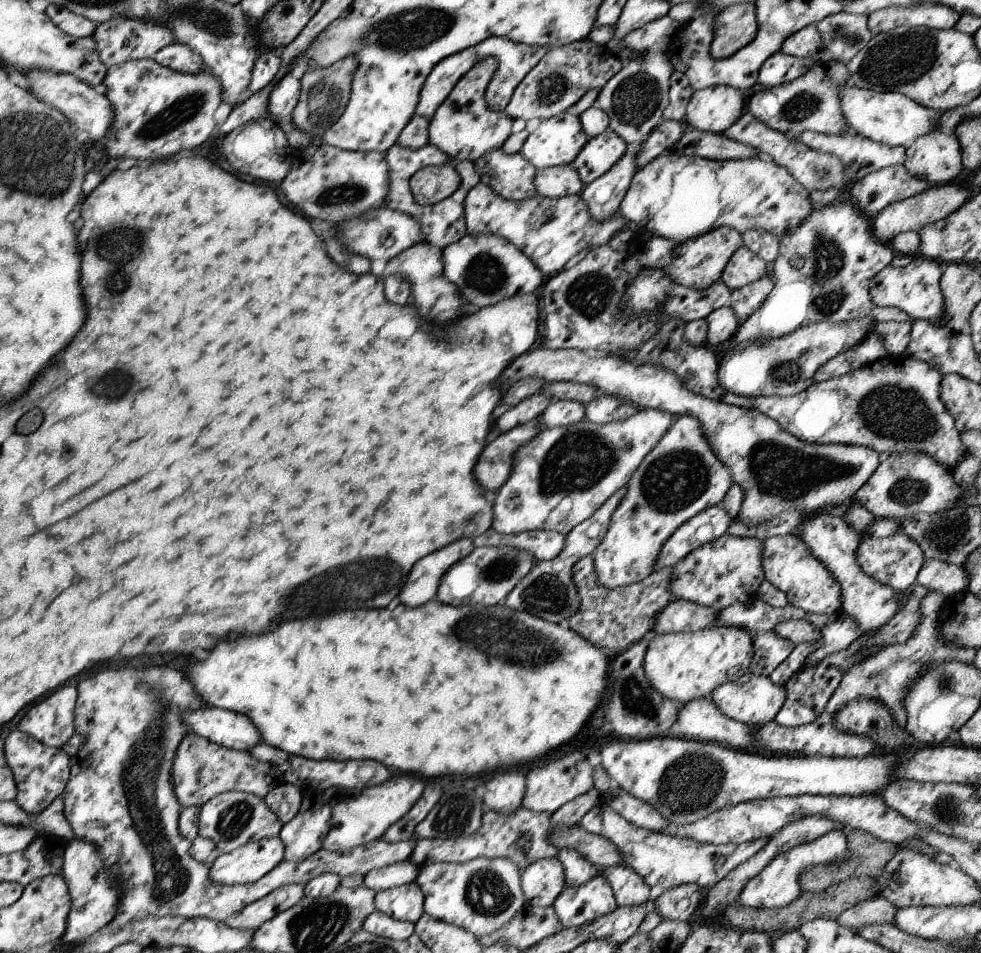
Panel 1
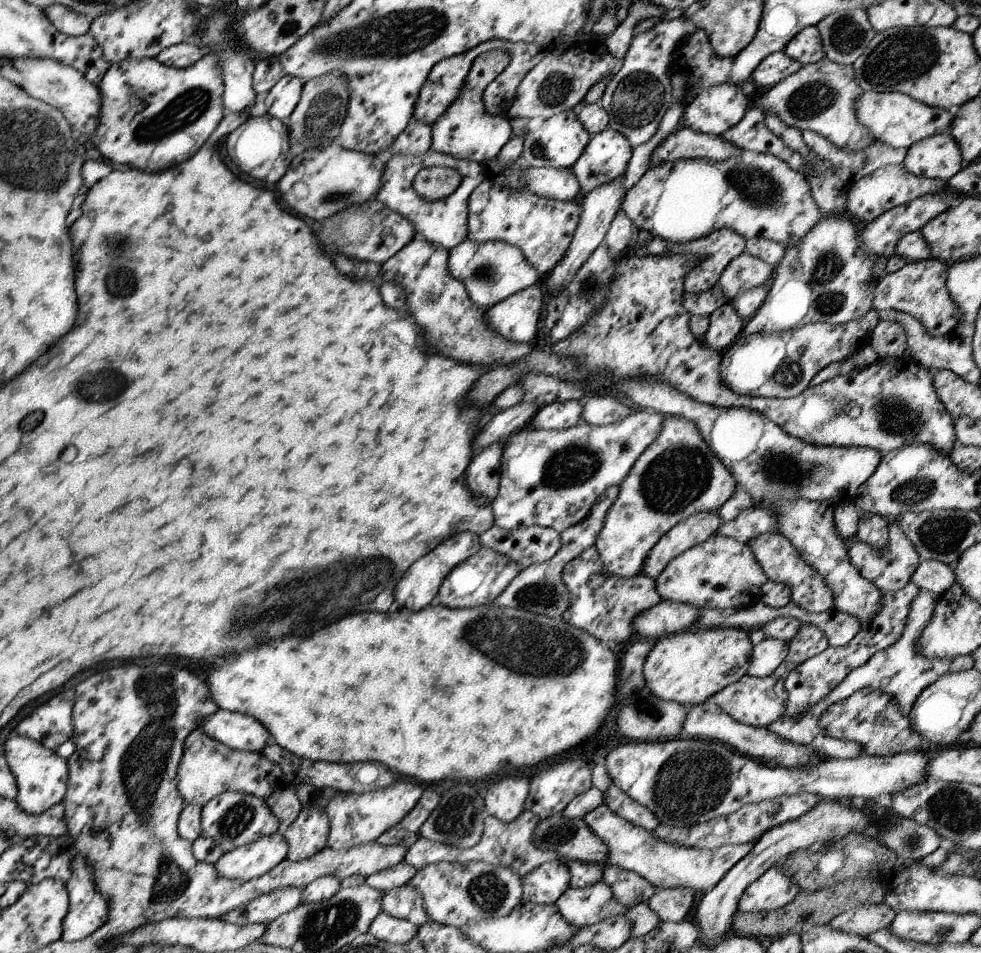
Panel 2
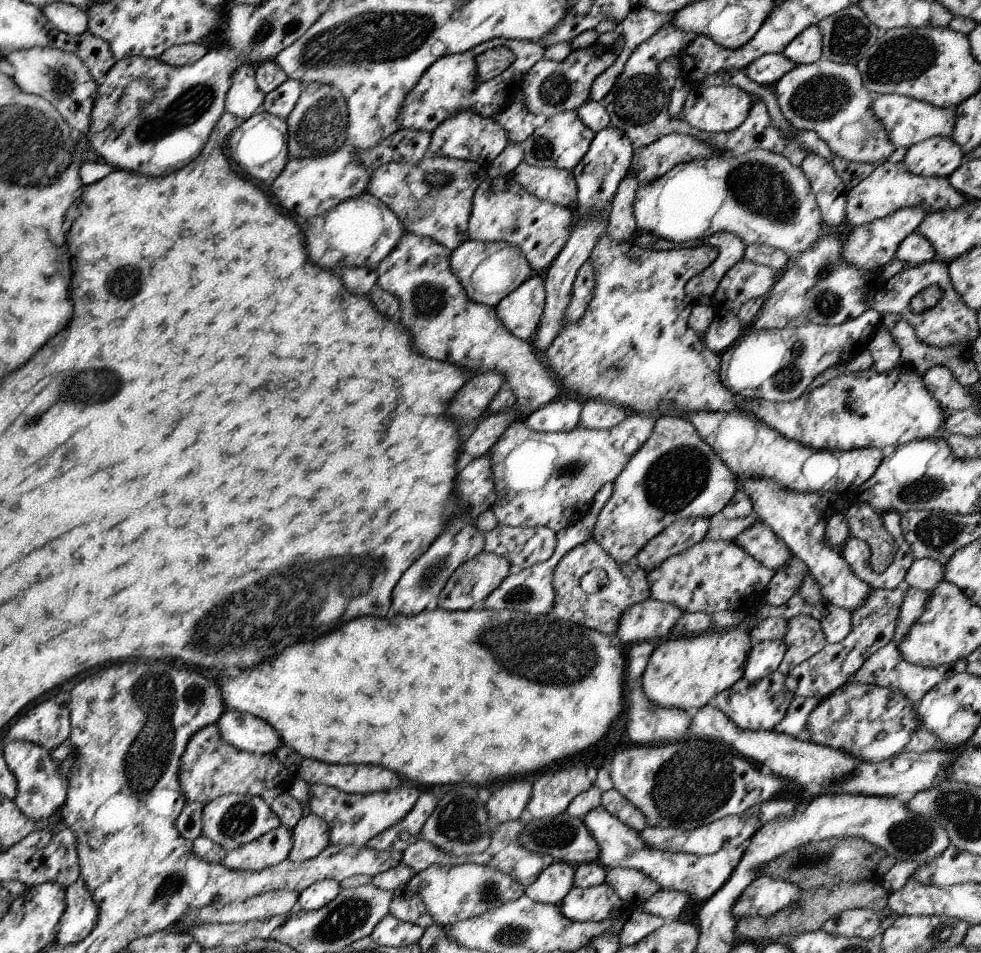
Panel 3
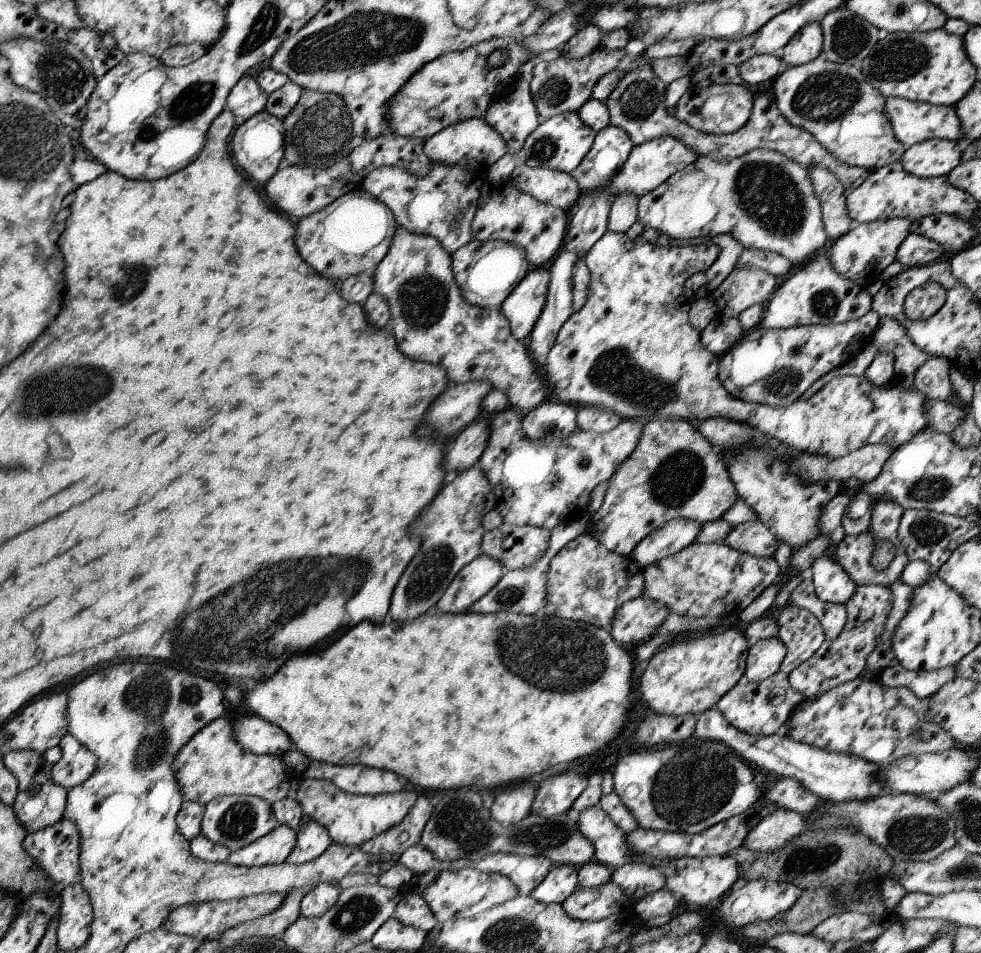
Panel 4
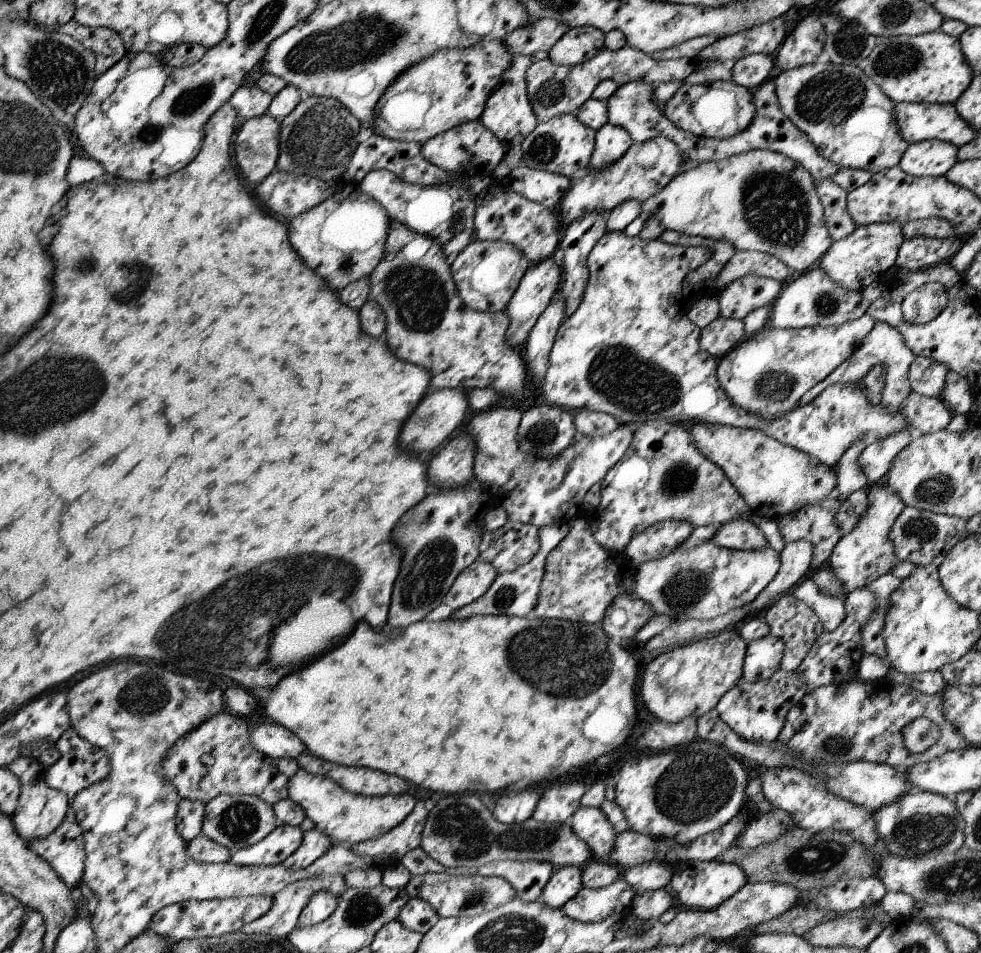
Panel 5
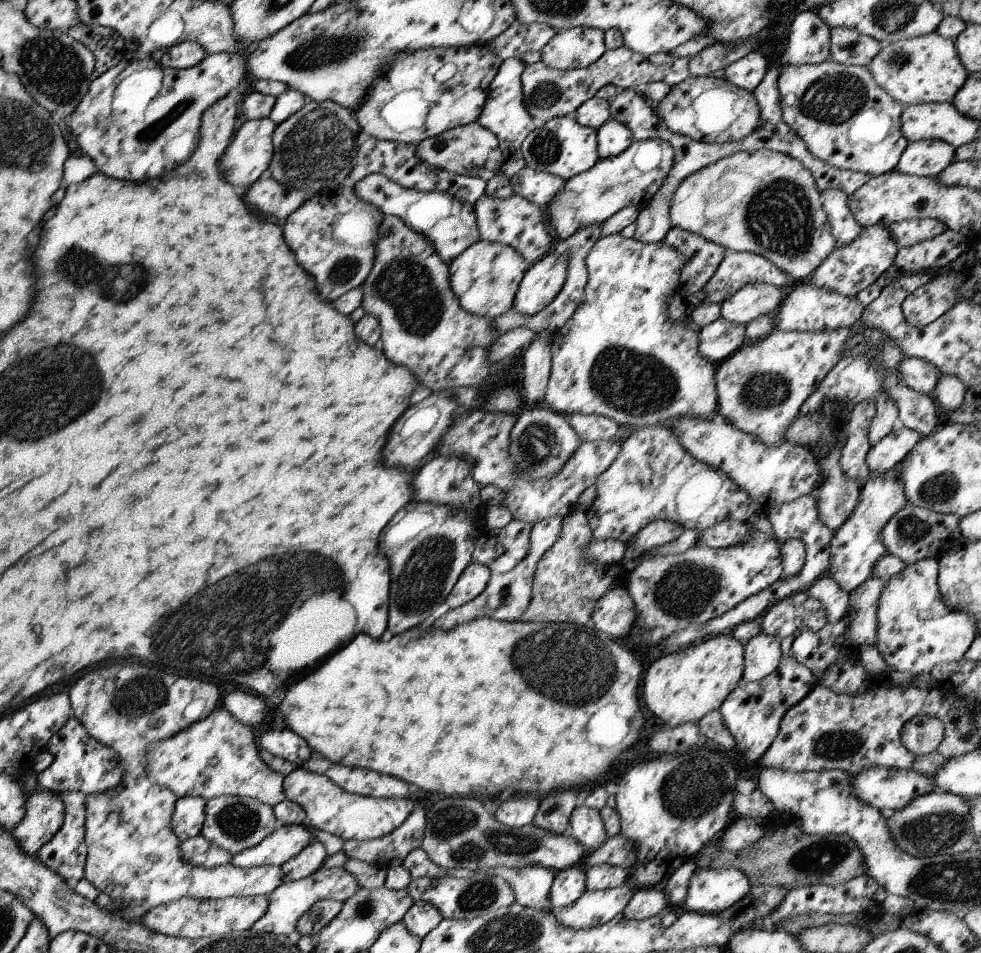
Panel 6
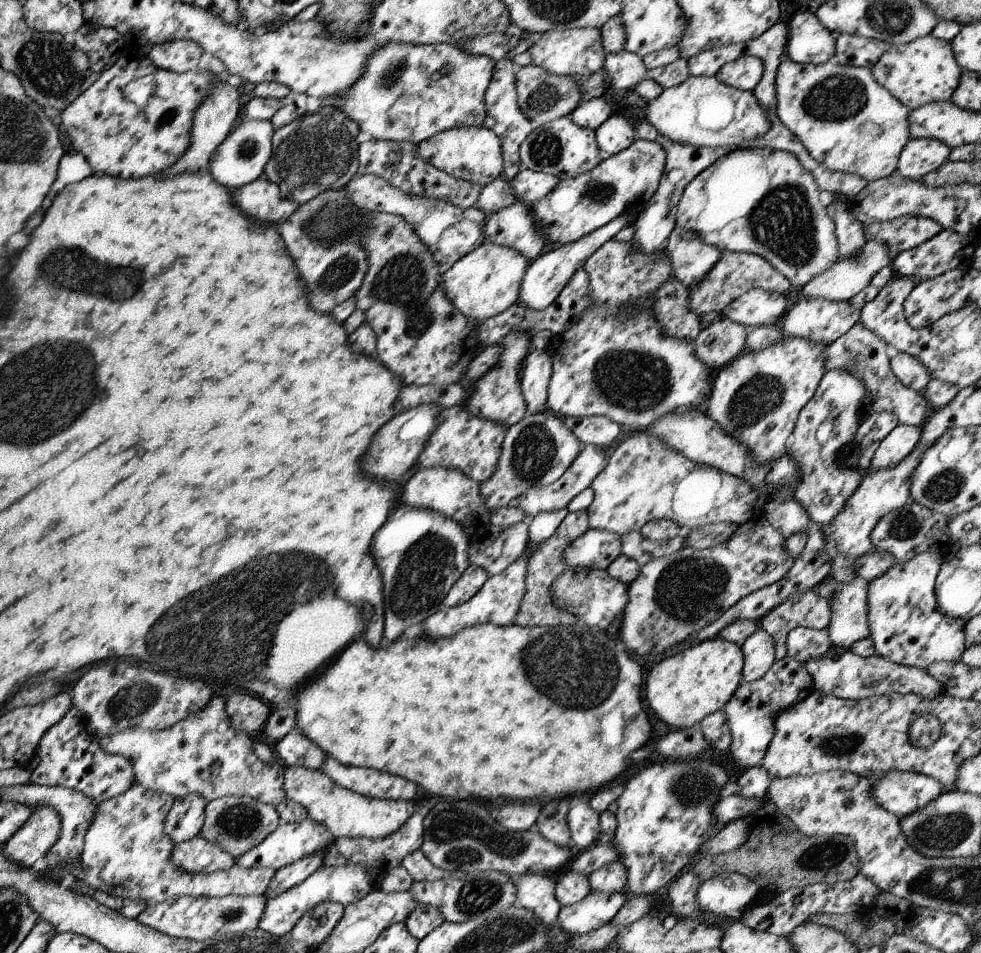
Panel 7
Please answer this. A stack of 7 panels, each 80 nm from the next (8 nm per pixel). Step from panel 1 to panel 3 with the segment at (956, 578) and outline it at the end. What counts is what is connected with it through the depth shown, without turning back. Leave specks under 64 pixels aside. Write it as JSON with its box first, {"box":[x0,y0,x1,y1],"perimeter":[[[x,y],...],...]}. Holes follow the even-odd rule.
{"box":[905,559,944,592],"perimeter":[[[916,559],[905,578],[905,587],[932,592],[944,582],[944,566],[931,559]]]}

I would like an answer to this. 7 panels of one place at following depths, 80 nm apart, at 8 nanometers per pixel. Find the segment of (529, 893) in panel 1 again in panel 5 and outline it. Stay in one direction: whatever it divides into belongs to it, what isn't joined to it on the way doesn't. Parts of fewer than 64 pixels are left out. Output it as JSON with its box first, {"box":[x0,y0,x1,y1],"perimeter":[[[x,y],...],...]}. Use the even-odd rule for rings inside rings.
{"box":[540,867,582,908],"perimeter":[[[558,867],[546,882],[540,901],[551,908],[562,908],[582,890],[582,868]]]}

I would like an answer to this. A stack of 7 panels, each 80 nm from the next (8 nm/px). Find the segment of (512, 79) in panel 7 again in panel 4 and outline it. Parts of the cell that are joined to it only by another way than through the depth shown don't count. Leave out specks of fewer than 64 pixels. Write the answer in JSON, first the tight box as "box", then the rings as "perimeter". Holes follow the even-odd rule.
{"box":[484,57,542,153],"perimeter":[[[538,57],[530,58],[526,64],[520,66],[520,70],[518,70],[519,79],[516,86],[514,86],[514,90],[508,92],[506,97],[499,98],[496,102],[492,102],[492,104],[488,106],[486,116],[484,116],[488,125],[492,126],[492,128],[504,138],[507,153],[522,151],[526,138],[542,123],[542,119],[540,119],[537,114],[529,90],[529,85],[532,80],[532,70],[538,60]]]}

